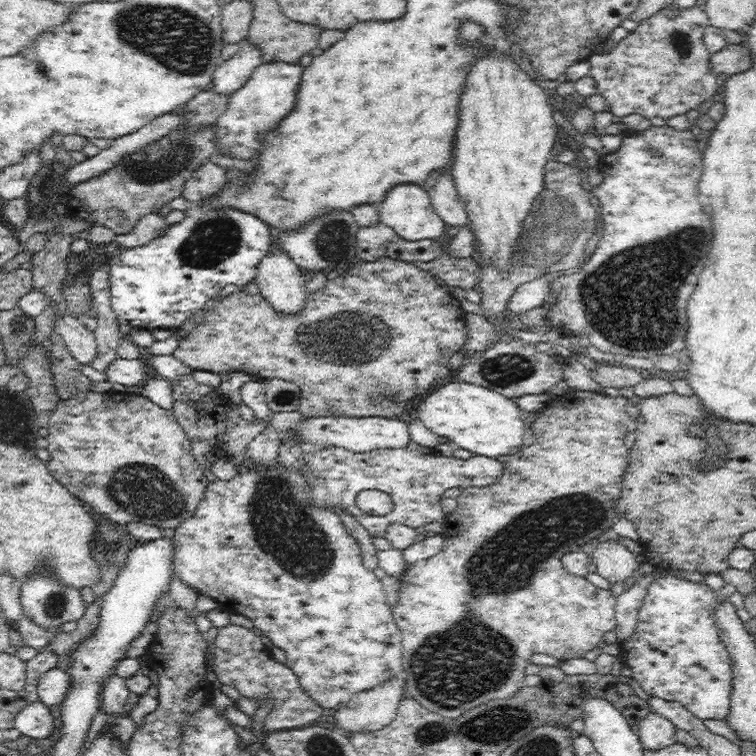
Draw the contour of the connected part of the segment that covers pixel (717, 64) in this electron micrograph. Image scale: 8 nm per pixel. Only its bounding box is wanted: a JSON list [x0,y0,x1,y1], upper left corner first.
[709,43,752,77]

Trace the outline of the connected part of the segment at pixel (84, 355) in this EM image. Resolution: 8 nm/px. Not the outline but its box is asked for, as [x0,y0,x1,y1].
[55,312,98,365]

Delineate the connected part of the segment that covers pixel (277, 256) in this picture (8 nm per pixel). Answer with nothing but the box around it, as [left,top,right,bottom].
[255,244,307,314]

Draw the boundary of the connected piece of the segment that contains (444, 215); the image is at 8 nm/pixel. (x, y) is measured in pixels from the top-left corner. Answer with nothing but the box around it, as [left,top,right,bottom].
[428,174,468,226]

